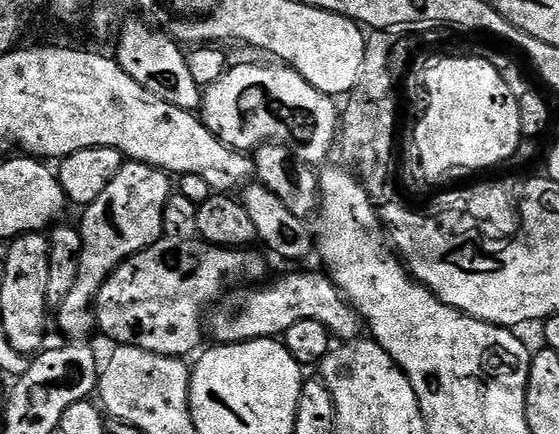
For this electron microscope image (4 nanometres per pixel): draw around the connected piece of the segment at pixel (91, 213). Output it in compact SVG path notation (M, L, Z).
M128 161L121 165L118 175L110 179L110 187L94 199L84 210L84 218L78 222L80 230L80 266L74 279L74 288L58 310L60 329L69 333L69 338L84 339L96 325L94 306L100 284L118 268L122 262L148 249L163 238L162 211L174 192L169 174L141 161Z

